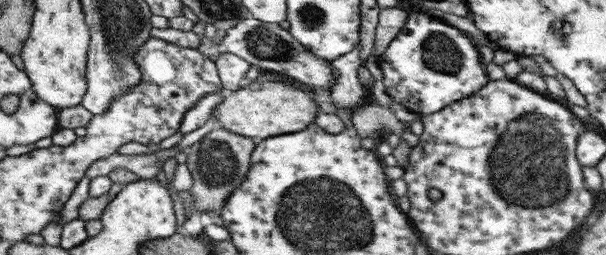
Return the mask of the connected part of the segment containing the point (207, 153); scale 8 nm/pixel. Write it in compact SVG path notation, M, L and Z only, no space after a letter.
M223 127L212 130L189 147L186 164L193 177L190 191L196 197L194 208L203 214L207 211L220 214L228 197L245 183L253 163L252 153L257 147L257 139L233 133Z

